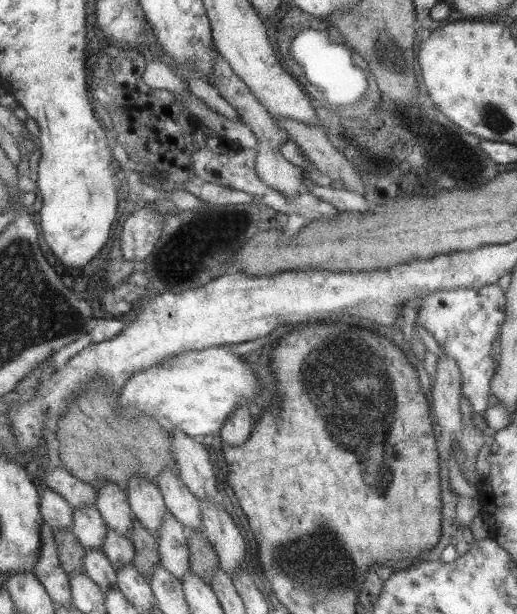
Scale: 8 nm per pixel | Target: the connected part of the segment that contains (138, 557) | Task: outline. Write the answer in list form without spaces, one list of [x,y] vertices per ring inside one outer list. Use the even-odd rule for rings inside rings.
[[[133,517],[130,538],[134,548],[132,565],[137,568],[139,574],[148,580],[153,572],[153,567],[159,563],[158,544],[156,537],[152,537],[141,522]]]

